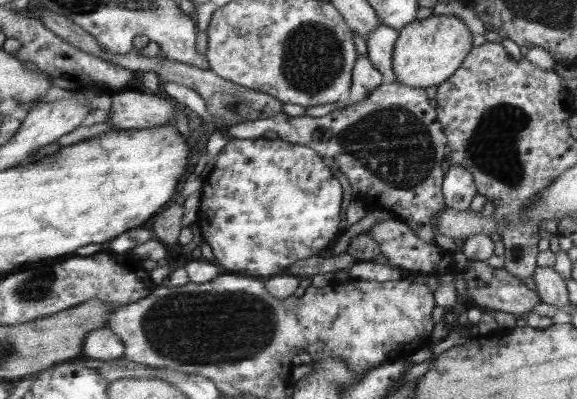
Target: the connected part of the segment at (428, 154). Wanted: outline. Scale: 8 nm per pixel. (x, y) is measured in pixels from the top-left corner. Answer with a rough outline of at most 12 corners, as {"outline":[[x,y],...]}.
{"outline":[[383,82],[268,132],[333,160],[351,195],[425,244],[445,207],[445,133],[423,88]]}

